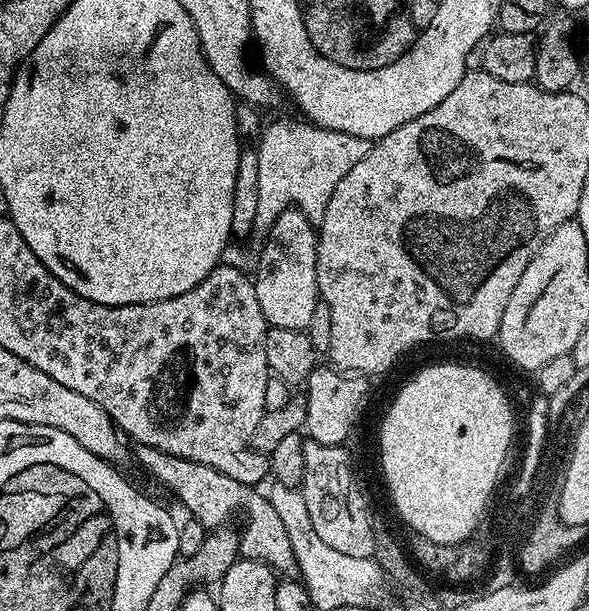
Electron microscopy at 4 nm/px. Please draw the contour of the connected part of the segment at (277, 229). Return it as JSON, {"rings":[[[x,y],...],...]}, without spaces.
{"rings":[[[295,209],[283,211],[263,236],[264,248],[256,263],[256,296],[269,327],[303,331],[310,325],[314,305],[320,299],[316,268],[317,228]]]}

